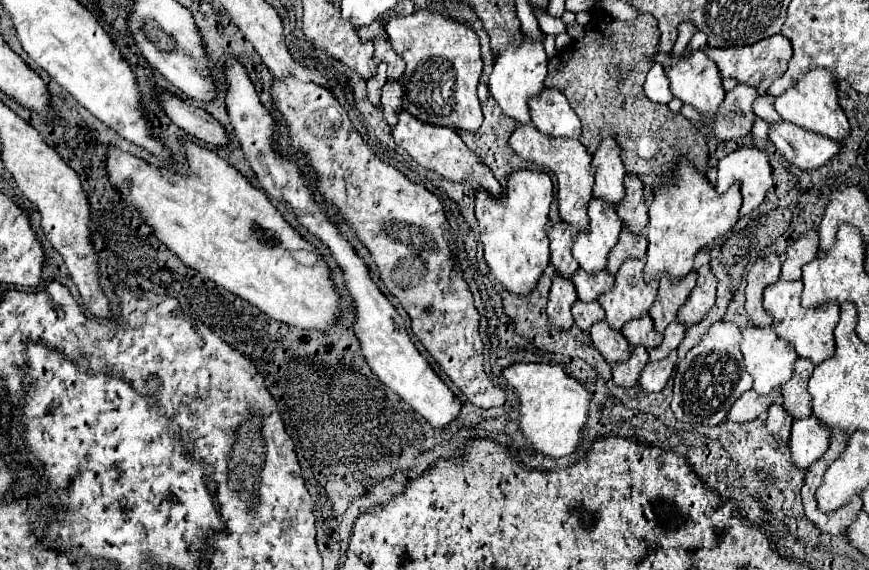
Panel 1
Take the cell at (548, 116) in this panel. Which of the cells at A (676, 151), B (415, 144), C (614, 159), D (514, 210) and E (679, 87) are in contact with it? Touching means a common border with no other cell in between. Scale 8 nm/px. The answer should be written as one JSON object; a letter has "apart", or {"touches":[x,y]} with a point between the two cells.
{"A":{"touches":[569,105]},"B":"apart","C":"apart","D":"apart","E":"apart"}

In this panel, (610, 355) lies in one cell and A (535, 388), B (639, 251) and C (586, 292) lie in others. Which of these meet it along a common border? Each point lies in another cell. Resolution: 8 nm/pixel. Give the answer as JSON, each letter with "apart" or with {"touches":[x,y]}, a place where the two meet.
{"A":"apart","B":"apart","C":"apart"}

